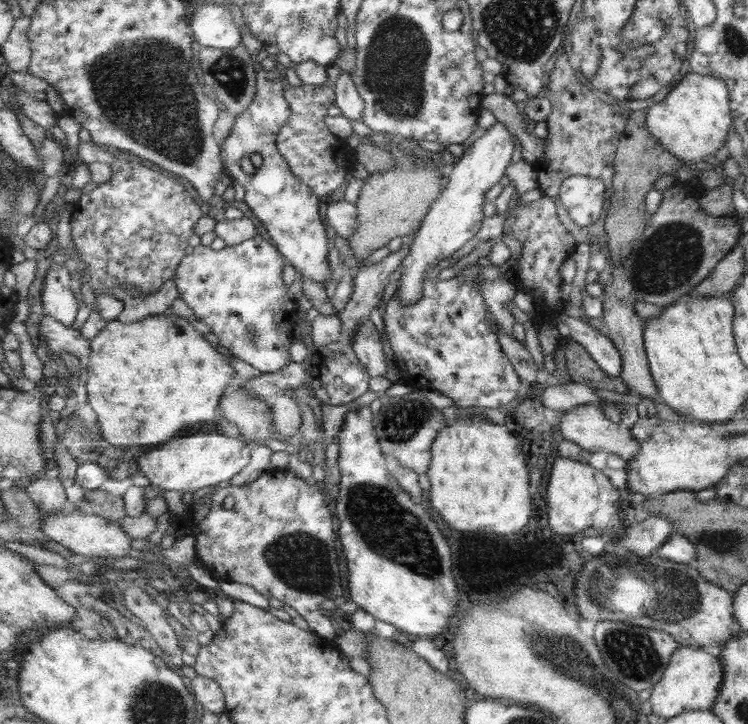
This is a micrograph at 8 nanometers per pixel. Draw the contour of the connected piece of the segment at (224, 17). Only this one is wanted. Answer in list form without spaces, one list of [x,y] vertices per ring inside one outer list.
[[[201,2],[191,14],[191,27],[195,29],[195,38],[200,47],[211,48],[239,48],[243,42],[241,28],[233,22],[233,16],[227,6],[220,6],[212,2]]]

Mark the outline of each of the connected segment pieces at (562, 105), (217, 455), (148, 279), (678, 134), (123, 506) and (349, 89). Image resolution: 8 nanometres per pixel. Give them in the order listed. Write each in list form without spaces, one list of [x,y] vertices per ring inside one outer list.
[[[561,51],[553,64],[553,70],[547,82],[546,97],[551,104],[547,115],[547,130],[549,134],[545,140],[545,154],[534,164],[538,172],[539,190],[544,196],[551,197],[557,206],[558,219],[574,236],[575,241],[589,242],[595,234],[599,238],[605,236],[603,232],[603,218],[599,218],[593,226],[577,226],[566,213],[565,206],[559,203],[558,190],[562,180],[567,176],[591,176],[603,182],[608,191],[612,186],[612,172],[615,153],[618,152],[618,139],[624,129],[627,117],[631,111],[627,107],[617,104],[607,104],[597,100],[575,76],[571,70],[568,56]]]
[[[197,432],[181,436],[165,444],[155,446],[155,449],[139,456],[139,467],[151,483],[165,490],[179,492],[195,492],[207,486],[215,486],[219,482],[228,482],[235,474],[243,472],[251,462],[253,443],[247,443],[243,438],[231,438],[225,435]]]
[[[125,159],[119,160],[112,169],[113,178],[109,182],[94,185],[92,191],[82,195],[77,205],[73,206],[70,219],[73,244],[80,260],[87,264],[81,283],[88,282],[95,295],[115,297],[117,285],[122,284],[124,288],[127,284],[140,287],[143,291],[141,298],[147,297],[146,293],[151,296],[176,277],[178,267],[186,258],[189,238],[195,234],[195,226],[205,210],[201,210],[201,202],[197,202],[181,182],[161,174],[161,171]]]
[[[687,74],[657,104],[647,107],[645,126],[648,133],[670,155],[688,165],[707,167],[705,158],[724,146],[732,124],[727,87],[723,80],[711,76]]]
[[[91,490],[87,491],[87,502],[81,504],[81,510],[119,522],[127,516],[127,503],[123,496],[111,494],[107,490]]]
[[[342,70],[335,85],[335,103],[340,108],[342,115],[351,120],[363,120],[365,114],[365,102],[361,93],[357,90],[352,74]]]

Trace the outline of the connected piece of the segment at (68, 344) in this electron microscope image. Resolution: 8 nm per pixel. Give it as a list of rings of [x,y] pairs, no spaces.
[[[44,314],[39,324],[43,338],[56,342],[58,349],[81,358],[82,361],[88,360],[91,356],[92,340],[85,338],[81,330],[70,328],[49,314]]]

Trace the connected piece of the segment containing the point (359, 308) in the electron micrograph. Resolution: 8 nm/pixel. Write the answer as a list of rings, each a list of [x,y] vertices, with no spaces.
[[[407,236],[402,240],[402,246],[397,250],[397,252],[391,252],[385,260],[381,260],[381,263],[378,264],[364,264],[364,266],[359,270],[359,273],[356,274],[355,278],[355,293],[351,298],[351,301],[346,305],[346,308],[340,314],[341,320],[343,320],[342,325],[342,338],[344,339],[344,344],[347,344],[349,347],[356,342],[356,337],[358,336],[358,331],[360,327],[363,327],[365,322],[371,320],[371,312],[377,309],[379,302],[383,299],[383,292],[387,288],[387,284],[391,280],[391,276],[401,270],[403,257],[407,257],[409,249],[411,249],[411,243],[413,243],[415,236]]]

